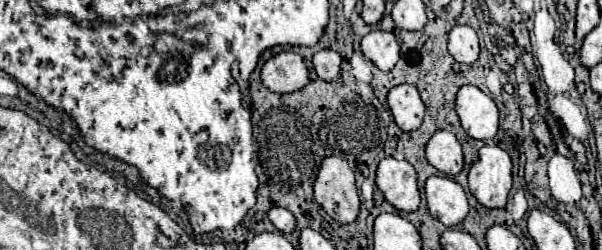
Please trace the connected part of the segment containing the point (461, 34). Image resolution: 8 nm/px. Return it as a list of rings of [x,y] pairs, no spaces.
[[[455,26],[449,32],[449,54],[463,64],[473,64],[479,58],[479,40],[477,32],[471,26]]]

